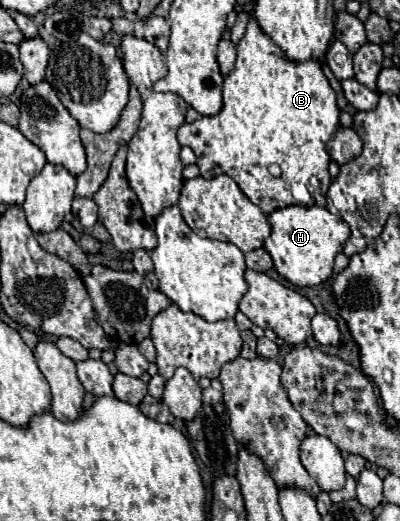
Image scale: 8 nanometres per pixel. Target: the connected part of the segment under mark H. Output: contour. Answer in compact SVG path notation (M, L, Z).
M294 204L274 210L268 216L268 222L272 226L272 244L264 246L274 260L276 272L284 280L288 280L294 286L318 286L332 276L334 258L338 252L342 252L346 240L350 238L350 226L342 218L330 214L322 206Z

